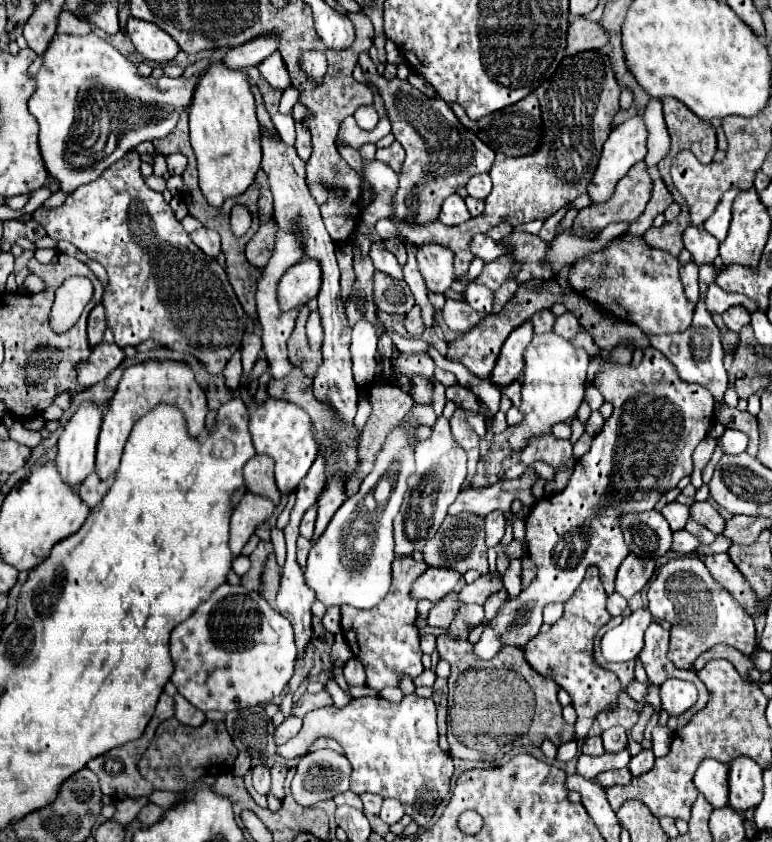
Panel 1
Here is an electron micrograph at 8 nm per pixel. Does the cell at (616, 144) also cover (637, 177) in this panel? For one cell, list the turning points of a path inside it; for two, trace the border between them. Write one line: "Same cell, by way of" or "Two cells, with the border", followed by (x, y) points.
Two cells, with the border (593, 203), (599, 204), (608, 200), (614, 193), (616, 184), (626, 176), (630, 168), (633, 168), (638, 162), (644, 161)

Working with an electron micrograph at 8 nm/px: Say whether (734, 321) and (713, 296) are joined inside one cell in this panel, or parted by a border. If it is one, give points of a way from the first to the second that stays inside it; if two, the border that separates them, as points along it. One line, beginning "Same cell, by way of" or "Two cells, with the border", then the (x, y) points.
Two cells, with the border (721, 315), (728, 308), (737, 305), (745, 306), (745, 308), (747, 308), (747, 310), (749, 310), (749, 312), (751, 313)

